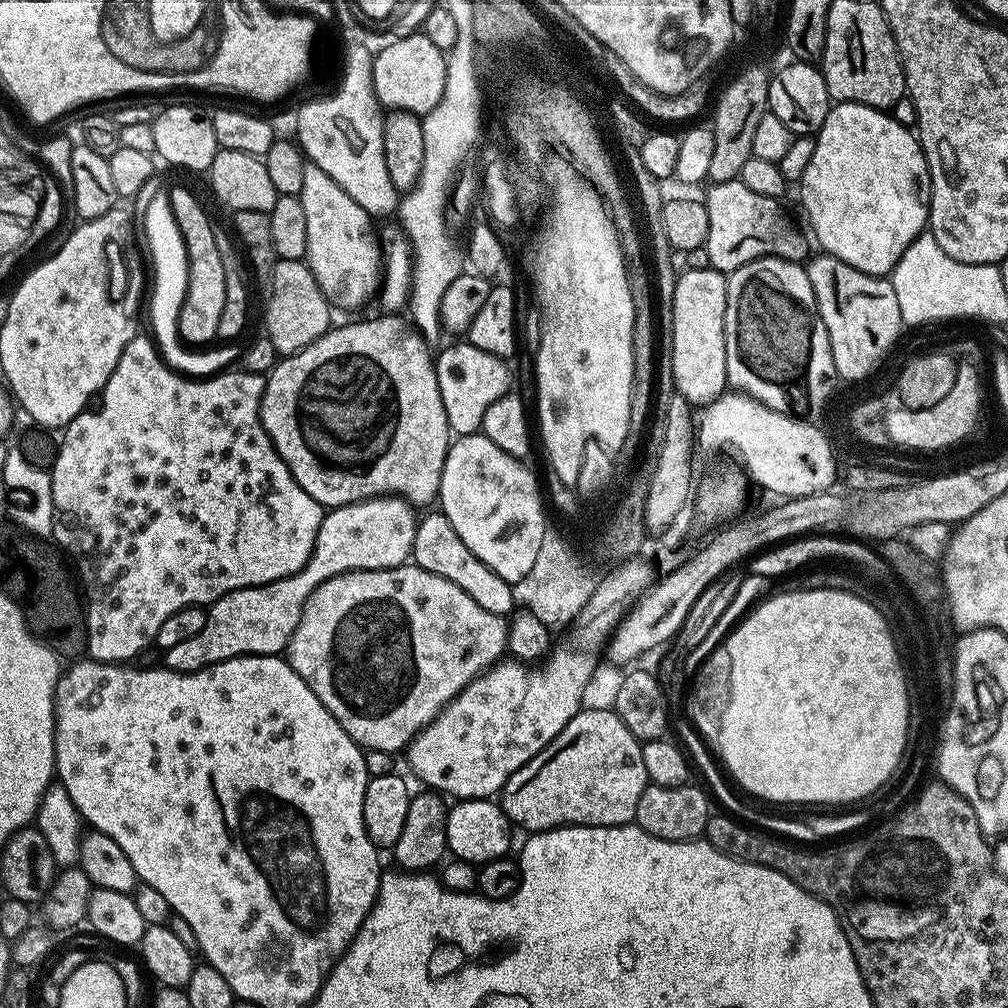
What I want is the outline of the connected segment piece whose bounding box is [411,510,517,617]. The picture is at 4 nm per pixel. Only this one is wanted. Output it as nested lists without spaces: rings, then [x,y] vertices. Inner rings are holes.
[[[433,510],[429,516],[419,517],[411,559],[416,567],[430,574],[438,574],[438,578],[446,578],[446,582],[454,582],[458,590],[470,594],[470,598],[474,598],[474,602],[478,602],[482,610],[490,610],[490,614],[507,617],[508,611],[517,607],[515,598],[512,596],[513,585],[498,578],[498,574],[494,574],[494,570],[486,566],[486,562],[476,557],[474,550],[470,550],[470,546],[466,546],[466,542],[458,538],[458,530],[450,526],[448,519],[439,510]]]

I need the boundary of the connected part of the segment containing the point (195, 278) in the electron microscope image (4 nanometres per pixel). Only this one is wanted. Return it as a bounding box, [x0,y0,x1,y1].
[170,188,226,346]

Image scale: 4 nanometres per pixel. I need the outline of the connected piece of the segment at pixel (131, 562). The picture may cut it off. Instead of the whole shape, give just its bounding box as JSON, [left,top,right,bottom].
[50,334,326,665]

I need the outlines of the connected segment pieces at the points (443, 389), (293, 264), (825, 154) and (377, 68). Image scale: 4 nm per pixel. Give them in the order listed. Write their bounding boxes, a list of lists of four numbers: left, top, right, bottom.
[[434,342,509,437],[263,259,333,357],[798,103,932,277],[372,34,447,118]]

